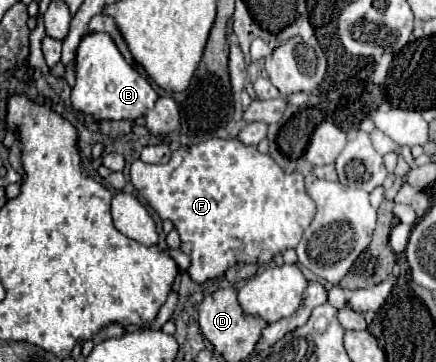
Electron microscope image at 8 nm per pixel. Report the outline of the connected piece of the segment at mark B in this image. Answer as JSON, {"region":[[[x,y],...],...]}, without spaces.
{"region":[[[90,32],[76,50],[76,86],[72,88],[72,106],[100,120],[136,120],[144,116],[158,100],[158,94],[120,54],[106,32]]]}

